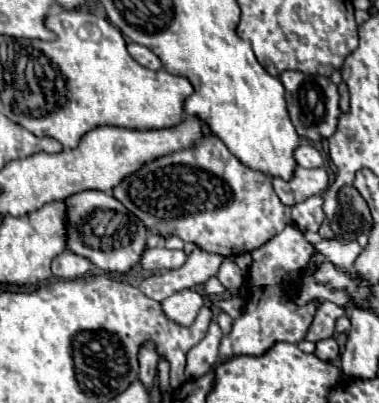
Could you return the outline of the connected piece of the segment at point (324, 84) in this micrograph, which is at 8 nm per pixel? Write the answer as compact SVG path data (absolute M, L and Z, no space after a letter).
M287 71L279 75L283 87L285 87L285 101L287 101L287 111L291 117L291 123L297 131L299 137L309 139L309 141L321 141L331 135L335 135L339 127L339 115L343 115L339 107L339 93L337 85L321 75L303 75L299 71Z

